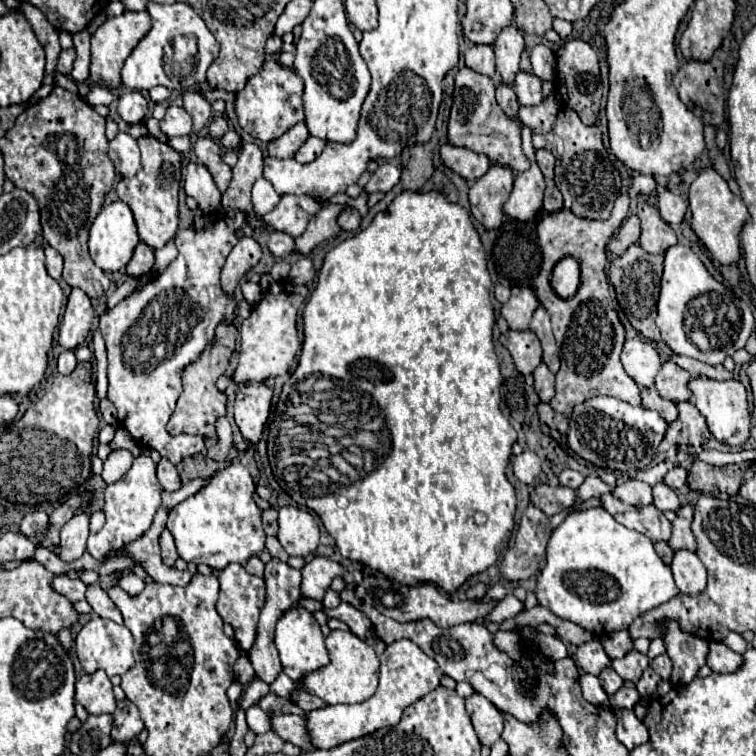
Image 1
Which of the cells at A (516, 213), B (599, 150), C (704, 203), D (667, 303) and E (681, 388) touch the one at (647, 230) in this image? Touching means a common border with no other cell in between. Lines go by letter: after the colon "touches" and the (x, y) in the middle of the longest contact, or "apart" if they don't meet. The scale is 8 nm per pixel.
A: apart
B: apart
C: apart
D: touches (670, 247)
E: apart

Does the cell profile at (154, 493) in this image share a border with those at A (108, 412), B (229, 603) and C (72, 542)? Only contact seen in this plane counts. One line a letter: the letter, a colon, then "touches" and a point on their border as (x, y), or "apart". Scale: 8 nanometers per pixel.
A: apart
B: apart
C: touches (86, 541)

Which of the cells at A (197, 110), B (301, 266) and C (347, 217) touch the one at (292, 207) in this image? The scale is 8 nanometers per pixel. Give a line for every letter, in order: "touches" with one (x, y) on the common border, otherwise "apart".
A: apart
B: apart
C: apart

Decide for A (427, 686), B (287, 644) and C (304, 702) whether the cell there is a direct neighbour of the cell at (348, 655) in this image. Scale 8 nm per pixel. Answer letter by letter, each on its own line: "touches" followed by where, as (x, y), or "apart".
A: touches (371, 695)
B: touches (319, 667)
C: touches (316, 695)

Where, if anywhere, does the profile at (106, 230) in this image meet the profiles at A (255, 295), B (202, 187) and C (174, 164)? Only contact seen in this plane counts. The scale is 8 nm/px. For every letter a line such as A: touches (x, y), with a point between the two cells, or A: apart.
A: apart
B: apart
C: touches (132, 215)

